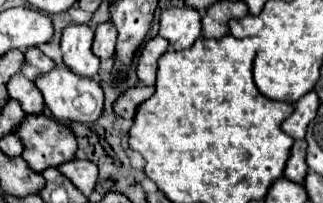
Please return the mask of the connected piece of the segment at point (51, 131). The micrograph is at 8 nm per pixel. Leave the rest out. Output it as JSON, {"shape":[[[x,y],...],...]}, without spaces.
{"shape":[[[28,114],[16,134],[22,138],[22,158],[34,172],[44,172],[50,166],[74,160],[76,138],[72,130],[60,126],[44,114]]]}

